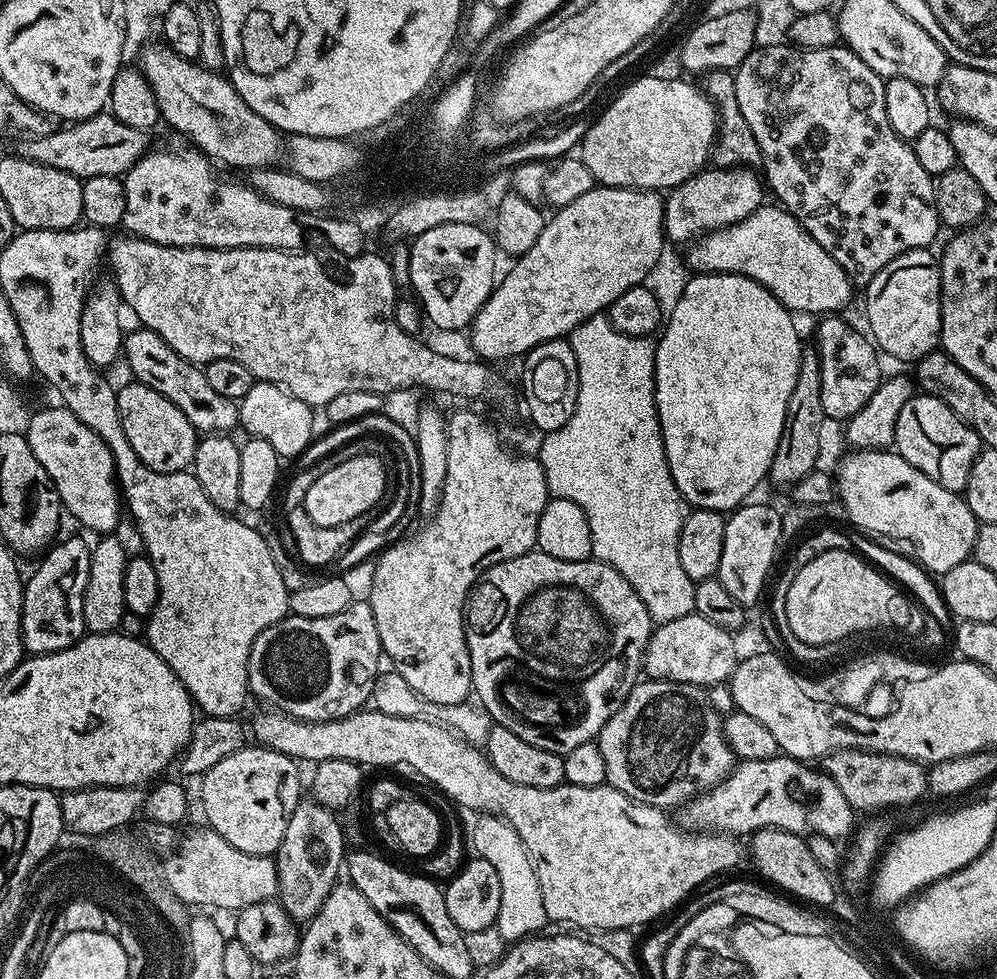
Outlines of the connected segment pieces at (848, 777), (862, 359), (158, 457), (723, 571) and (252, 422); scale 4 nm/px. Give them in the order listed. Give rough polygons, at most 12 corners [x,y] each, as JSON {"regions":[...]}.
{"regions":[[[843,748],[822,768],[860,814],[903,809],[928,792],[925,765]],[[836,314],[816,328],[822,410],[858,414],[880,385],[873,341]],[[139,382],[119,385],[122,430],[155,472],[185,471],[196,428]],[[745,502],[726,519],[718,578],[760,600],[782,544],[779,511]],[[254,382],[239,427],[281,458],[314,439],[313,405]]]}

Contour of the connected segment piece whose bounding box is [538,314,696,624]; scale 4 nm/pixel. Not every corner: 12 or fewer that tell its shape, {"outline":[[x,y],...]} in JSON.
{"outline":[[592,316],[538,459],[656,624],[693,615],[656,346]]}

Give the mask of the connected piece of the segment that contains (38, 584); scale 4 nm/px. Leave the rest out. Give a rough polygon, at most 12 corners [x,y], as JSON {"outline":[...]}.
{"outline":[[53,543],[24,584],[24,651],[66,650],[86,632],[92,550]]}

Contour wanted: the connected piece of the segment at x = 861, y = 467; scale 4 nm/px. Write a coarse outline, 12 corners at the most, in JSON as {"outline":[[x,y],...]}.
{"outline":[[895,450],[849,453],[835,495],[856,530],[912,544],[932,574],[978,521]]}

